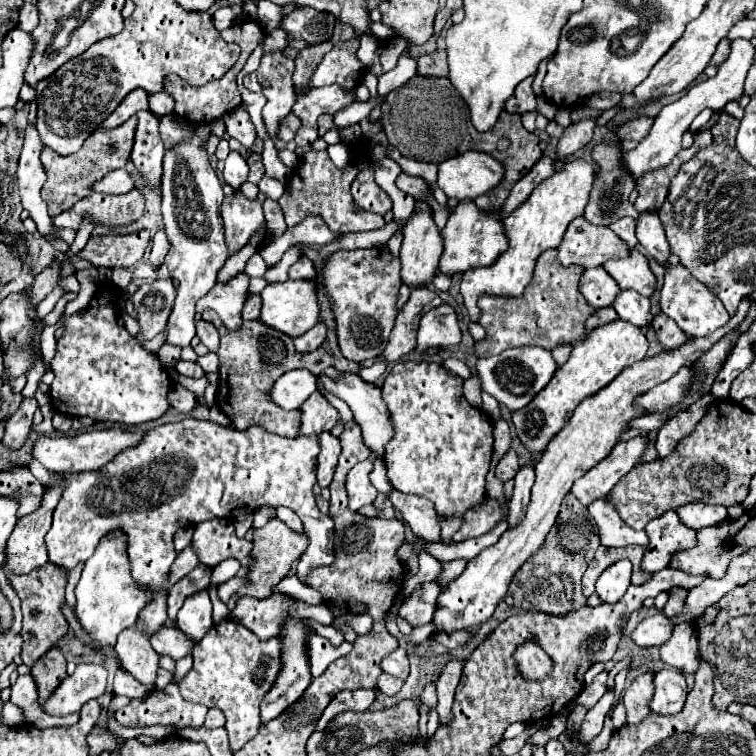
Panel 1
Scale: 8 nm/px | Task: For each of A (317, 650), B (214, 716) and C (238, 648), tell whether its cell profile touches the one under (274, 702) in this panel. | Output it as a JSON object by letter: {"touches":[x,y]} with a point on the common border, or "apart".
{"A":{"touches":[308,654]},"B":"apart","C":{"touches":[275,679]}}

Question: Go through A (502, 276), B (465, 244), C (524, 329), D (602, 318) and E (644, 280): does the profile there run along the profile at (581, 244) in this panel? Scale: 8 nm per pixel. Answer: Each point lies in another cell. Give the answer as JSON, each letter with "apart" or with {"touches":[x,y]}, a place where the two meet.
{"A":{"touches":[566,229]},"B":"apart","C":{"touches":[569,265]},"D":"apart","E":{"touches":[617,258]}}

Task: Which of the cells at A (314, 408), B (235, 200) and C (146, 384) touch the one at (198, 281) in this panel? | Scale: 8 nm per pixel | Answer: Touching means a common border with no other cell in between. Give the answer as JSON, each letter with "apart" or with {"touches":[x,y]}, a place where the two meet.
{"A":"apart","B":{"touches":[223,227]},"C":{"touches":[117,286]}}

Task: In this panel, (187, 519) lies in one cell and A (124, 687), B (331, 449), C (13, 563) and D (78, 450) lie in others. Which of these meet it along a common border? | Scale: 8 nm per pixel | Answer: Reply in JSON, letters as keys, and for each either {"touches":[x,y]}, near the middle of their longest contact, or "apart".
{"A":{"touches":[131,675]},"B":{"touches":[316,458]},"C":{"touches":[51,517]},"D":{"touches":[108,462]}}

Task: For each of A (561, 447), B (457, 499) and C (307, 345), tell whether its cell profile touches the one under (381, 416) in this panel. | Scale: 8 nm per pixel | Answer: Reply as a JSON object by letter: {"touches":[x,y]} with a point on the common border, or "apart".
{"A":"apart","B":{"touches":[389,418]},"C":"apart"}

